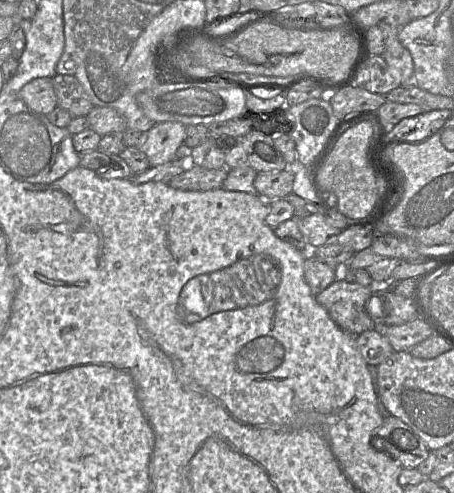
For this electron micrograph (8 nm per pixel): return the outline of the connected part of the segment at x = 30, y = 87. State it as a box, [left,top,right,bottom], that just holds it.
[19,78,57,115]

